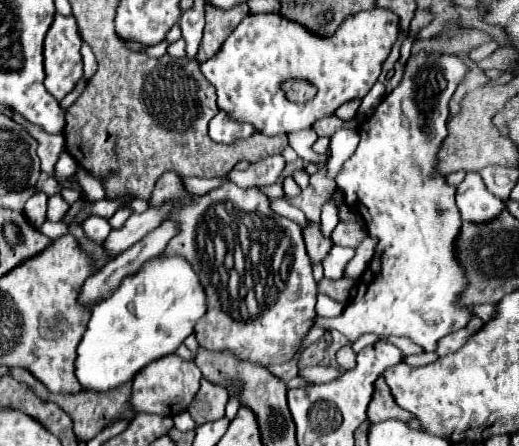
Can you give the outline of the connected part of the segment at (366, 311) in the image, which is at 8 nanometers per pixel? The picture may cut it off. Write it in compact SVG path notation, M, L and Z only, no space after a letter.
M419 53L407 61L399 87L385 95L373 115L363 121L359 147L337 175L337 185L345 193L345 201L361 213L367 233L377 239L377 245L367 271L357 281L357 293L347 303L345 311L333 319L317 315L313 327L327 331L337 329L351 343L363 333L403 335L425 351L433 351L437 339L467 325L471 313L467 307L457 305L457 297L465 287L465 275L453 259L453 239L461 227L461 213L455 203L455 187L449 187L435 171L437 149L447 135L447 103L467 71L469 67L459 57Z

